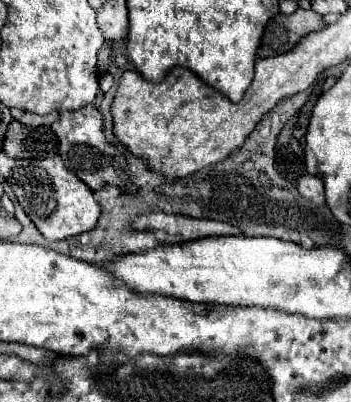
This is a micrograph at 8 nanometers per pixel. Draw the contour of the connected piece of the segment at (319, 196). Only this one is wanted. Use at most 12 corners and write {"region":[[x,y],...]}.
{"region":[[305,174],[297,190],[309,202],[323,206],[325,190],[317,176]]}

